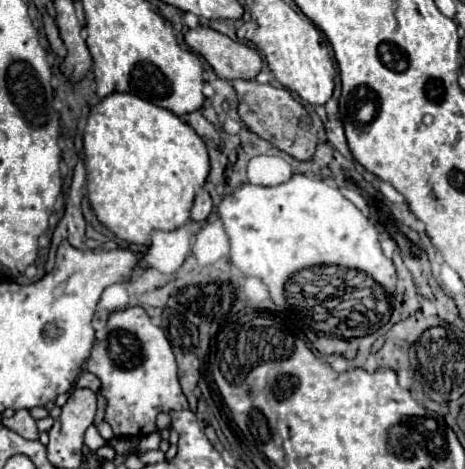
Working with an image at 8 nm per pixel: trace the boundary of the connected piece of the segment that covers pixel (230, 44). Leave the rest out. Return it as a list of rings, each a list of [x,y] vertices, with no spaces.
[[[197,27],[187,31],[185,43],[191,51],[207,59],[207,63],[221,79],[255,79],[263,65],[255,49],[233,41],[211,27]]]

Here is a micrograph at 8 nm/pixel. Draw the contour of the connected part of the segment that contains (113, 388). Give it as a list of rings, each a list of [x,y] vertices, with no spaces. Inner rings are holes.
[[[127,307],[121,311],[113,311],[109,315],[105,329],[97,331],[97,343],[87,361],[87,371],[97,375],[101,381],[101,393],[107,399],[105,421],[113,427],[115,437],[131,437],[131,439],[145,437],[145,435],[157,431],[157,425],[155,425],[157,413],[187,409],[187,399],[179,387],[177,363],[175,363],[171,345],[169,345],[165,333],[157,325],[151,323],[151,319],[143,307]]]

